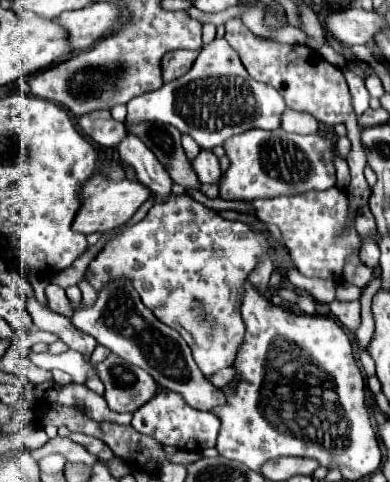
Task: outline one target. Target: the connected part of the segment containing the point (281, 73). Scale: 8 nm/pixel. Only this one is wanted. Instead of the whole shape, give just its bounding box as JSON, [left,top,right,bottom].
[224,19,370,219]

